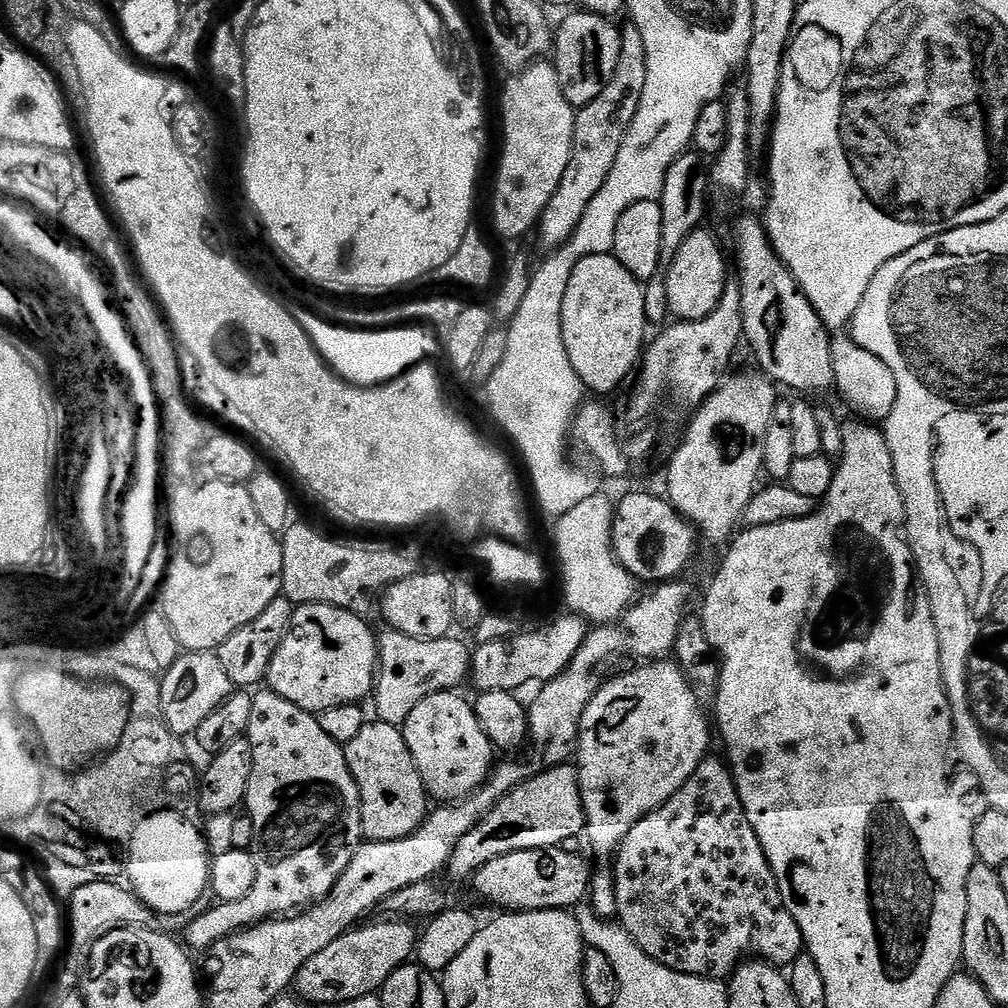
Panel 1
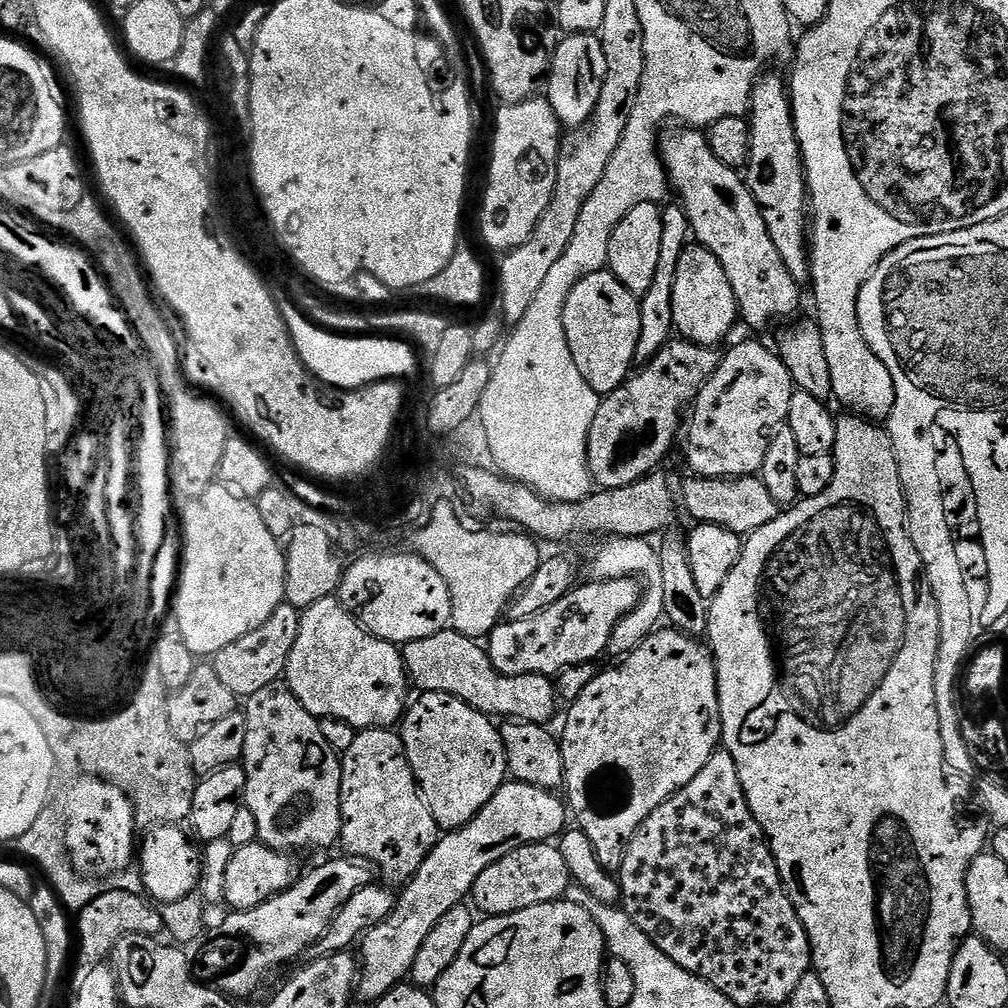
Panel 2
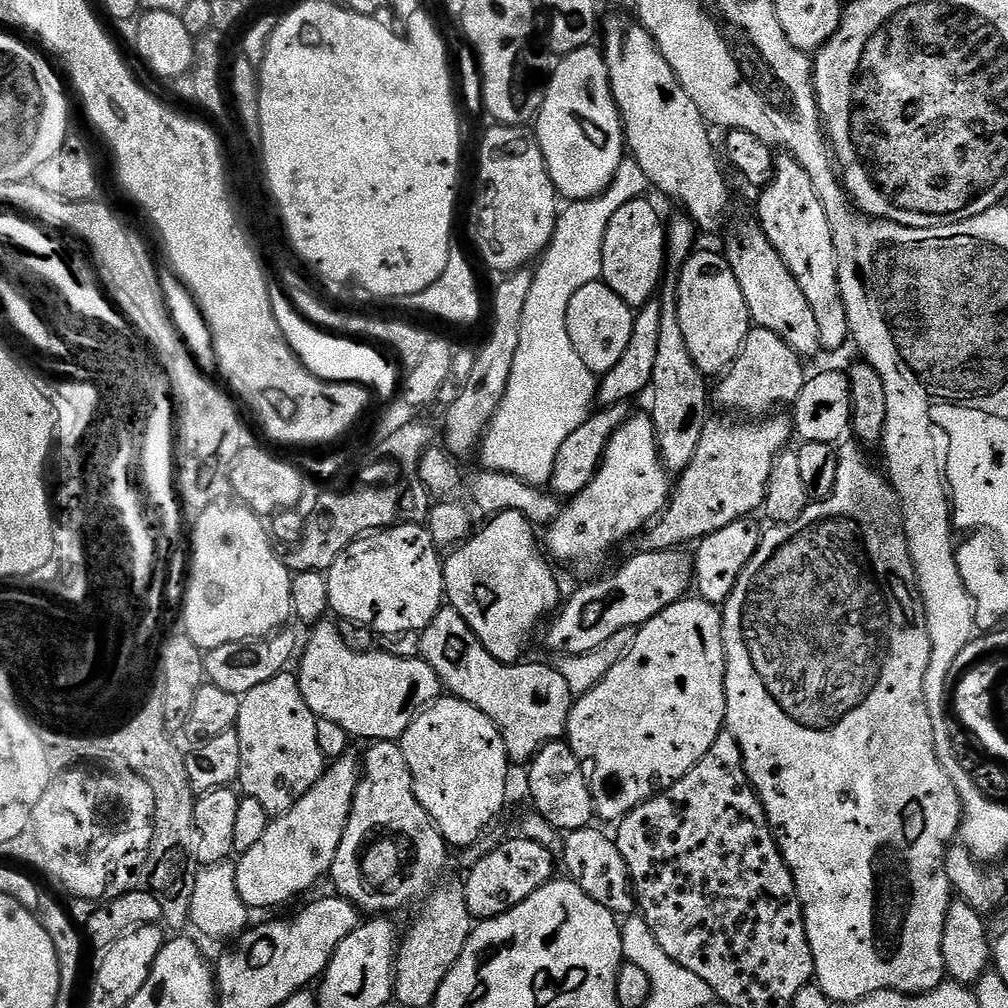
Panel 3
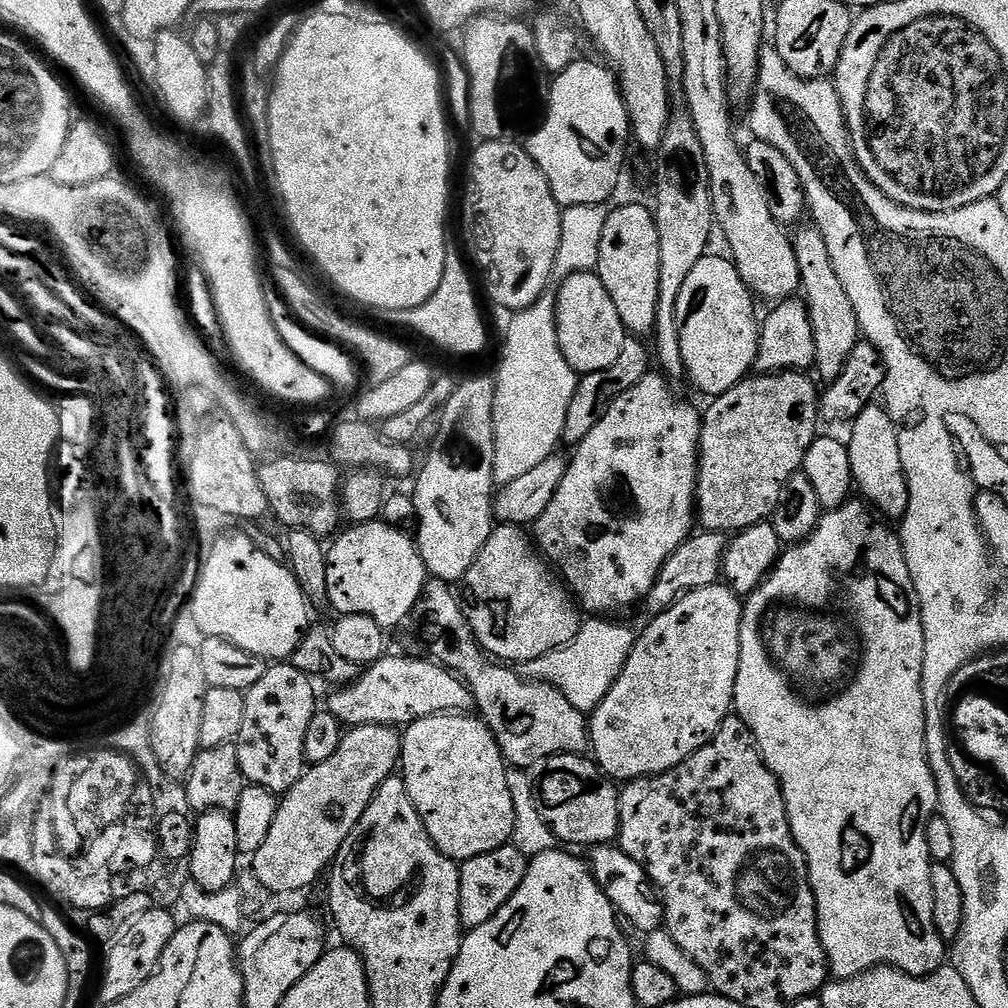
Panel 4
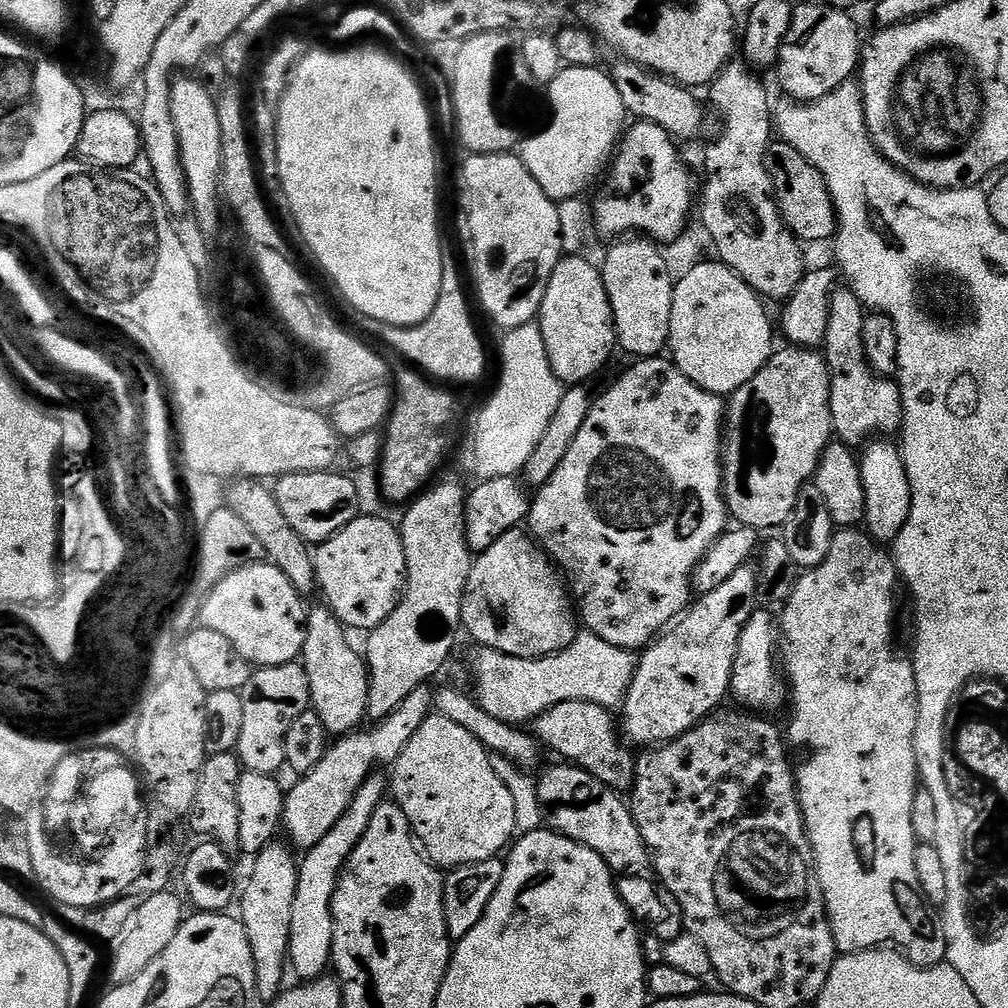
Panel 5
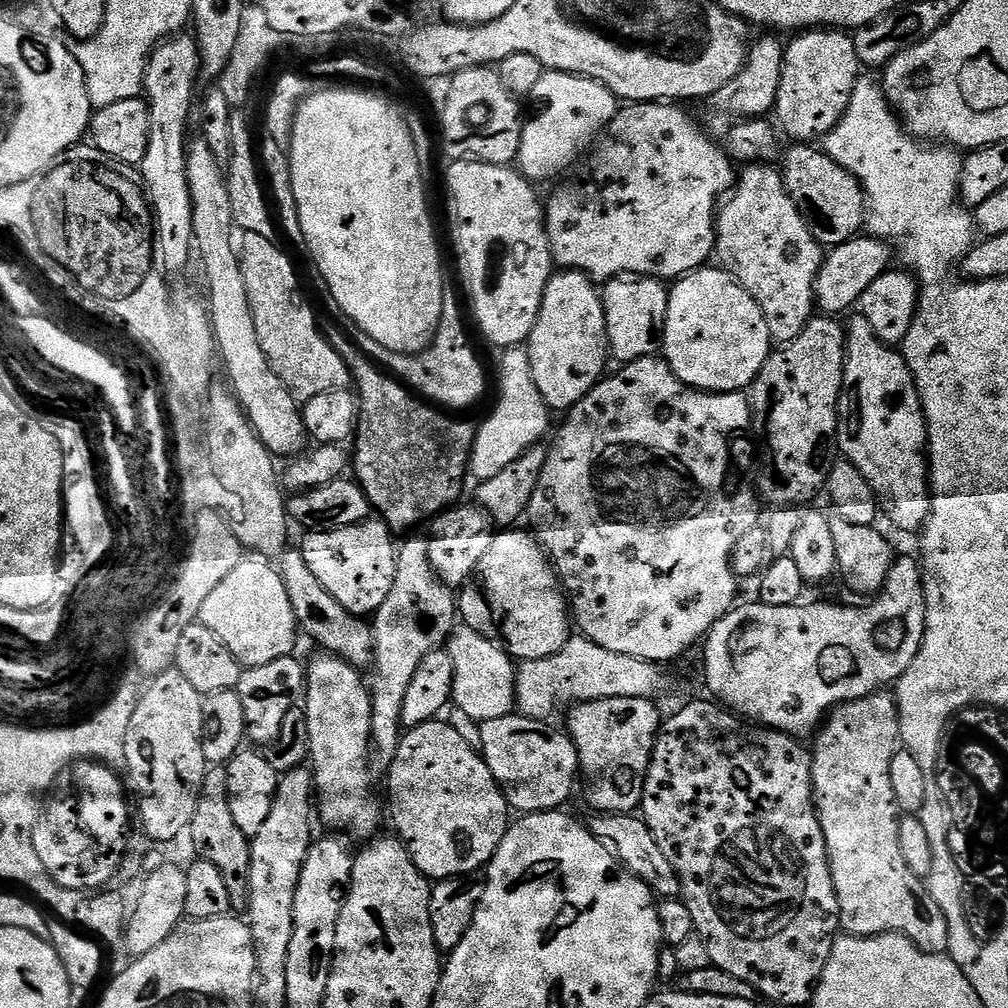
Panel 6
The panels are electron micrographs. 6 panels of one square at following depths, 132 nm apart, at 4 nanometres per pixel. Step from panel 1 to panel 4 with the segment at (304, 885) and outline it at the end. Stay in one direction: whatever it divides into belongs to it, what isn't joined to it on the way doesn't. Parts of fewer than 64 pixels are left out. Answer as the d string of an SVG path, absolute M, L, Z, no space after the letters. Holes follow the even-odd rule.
M276 662L244 693L246 711L234 743L240 769L249 785L283 794L304 776L306 729L318 710L316 688L312 684L313 677L290 662Z

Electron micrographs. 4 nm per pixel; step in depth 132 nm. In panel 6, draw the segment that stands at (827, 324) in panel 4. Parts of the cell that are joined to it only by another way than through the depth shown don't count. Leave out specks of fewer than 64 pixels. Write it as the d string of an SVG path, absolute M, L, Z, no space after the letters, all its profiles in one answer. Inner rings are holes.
M853 315L852 321L846 324L846 355L844 357L844 391L840 393L840 421L838 422L838 448L841 453L854 466L858 466L858 470L862 470L862 478L866 478L866 482L870 482L870 486L875 490L876 495L882 505L883 515L888 515L888 520L896 528L901 528L904 532L919 533L924 527L926 518L930 514L930 506L932 505L932 489L930 487L930 477L928 474L928 423L924 417L924 407L920 401L920 395L916 389L916 379L912 377L910 366L905 362L903 355L895 347L884 344L878 334L874 334L874 330L870 326L870 322L866 322L866 318L862 315Z

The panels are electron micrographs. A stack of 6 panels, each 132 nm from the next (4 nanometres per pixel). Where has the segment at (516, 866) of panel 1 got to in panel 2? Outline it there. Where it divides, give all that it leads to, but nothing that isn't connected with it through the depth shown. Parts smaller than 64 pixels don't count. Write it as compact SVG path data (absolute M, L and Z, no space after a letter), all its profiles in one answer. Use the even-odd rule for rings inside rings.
M552 842L527 844L506 854L506 858L498 858L494 866L486 866L486 870L478 874L478 882L474 882L470 900L477 909L480 907L484 911L485 917L505 916L535 904L561 899L569 887L570 875L559 847Z

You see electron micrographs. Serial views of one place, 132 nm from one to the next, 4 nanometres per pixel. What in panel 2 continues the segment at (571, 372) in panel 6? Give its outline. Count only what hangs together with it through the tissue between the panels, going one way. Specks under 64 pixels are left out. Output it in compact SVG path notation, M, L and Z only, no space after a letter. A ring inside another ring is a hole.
M605 270L586 274L586 278L582 278L582 282L578 282L566 298L564 329L574 366L578 366L590 390L594 390L601 398L618 390L636 364L638 334L642 330L642 314L637 296L626 290L626 286L622 286L622 282L618 282L612 272Z

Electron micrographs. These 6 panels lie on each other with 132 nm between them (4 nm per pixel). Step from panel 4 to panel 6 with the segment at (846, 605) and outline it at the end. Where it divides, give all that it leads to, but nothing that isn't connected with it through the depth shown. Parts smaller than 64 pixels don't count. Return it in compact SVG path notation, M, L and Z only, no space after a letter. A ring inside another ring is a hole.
M881 690L874 696L851 700L849 704L833 708L816 738L816 748L811 749L812 794L816 797L816 813L828 847L828 865L838 894L841 929L850 936L883 936L885 932L897 932L924 952L947 953L946 918L938 902L930 898L927 883L906 866L902 846L898 846L898 826L902 816L890 782L890 762L898 751L900 738L900 711L896 708L895 695Z

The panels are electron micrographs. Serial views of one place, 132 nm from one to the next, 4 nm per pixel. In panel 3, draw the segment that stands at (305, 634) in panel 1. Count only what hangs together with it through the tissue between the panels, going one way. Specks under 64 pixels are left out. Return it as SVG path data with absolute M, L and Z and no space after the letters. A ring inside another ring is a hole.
M321 622L311 629L312 637L308 645L303 645L298 679L302 696L306 698L306 706L316 715L317 720L338 722L349 737L356 736L363 742L377 740L399 741L404 731L411 726L418 713L435 704L442 696L442 685L438 674L423 658L411 660L408 656L395 656L392 652L355 652L348 648L346 641L340 637L340 632L332 624Z

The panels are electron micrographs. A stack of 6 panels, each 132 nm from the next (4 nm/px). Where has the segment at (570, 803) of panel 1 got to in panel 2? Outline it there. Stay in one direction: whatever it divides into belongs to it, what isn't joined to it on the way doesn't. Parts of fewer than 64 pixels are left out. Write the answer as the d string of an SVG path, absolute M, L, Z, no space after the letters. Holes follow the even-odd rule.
M505 782L482 806L482 810L473 820L466 822L466 826L453 828L445 831L437 839L436 845L432 847L429 856L425 858L415 875L403 885L399 893L394 910L390 918L378 922L369 932L364 933L359 941L358 949L358 996L369 1002L381 1000L390 989L409 979L414 958L418 958L418 950L422 950L422 942L430 938L430 930L450 914L450 910L461 907L471 897L474 882L478 882L478 874L486 870L486 866L494 866L498 858L506 858L516 848L527 844L543 844L559 837L565 831L564 812L566 816L566 804L563 799L556 797L555 791L538 786L530 786L519 782Z

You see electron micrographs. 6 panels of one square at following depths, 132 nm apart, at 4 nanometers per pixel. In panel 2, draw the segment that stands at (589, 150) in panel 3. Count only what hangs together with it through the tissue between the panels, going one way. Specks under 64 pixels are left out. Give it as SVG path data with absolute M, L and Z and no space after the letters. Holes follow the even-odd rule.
M578 32L565 35L563 39L555 45L552 53L550 71L546 76L546 98L561 125L576 130L587 125L594 114L594 106L598 106L598 94L602 94L602 82L606 82L606 54L602 54L599 35Z

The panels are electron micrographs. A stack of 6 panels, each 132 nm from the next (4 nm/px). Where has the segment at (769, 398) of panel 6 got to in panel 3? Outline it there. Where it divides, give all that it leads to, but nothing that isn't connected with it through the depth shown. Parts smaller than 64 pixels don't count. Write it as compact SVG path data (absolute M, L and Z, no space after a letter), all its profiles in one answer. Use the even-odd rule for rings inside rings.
M780 415L744 422L748 424L709 419L708 425L702 430L702 438L698 438L698 450L694 450L694 458L690 458L682 475L675 481L674 495L669 499L666 511L635 537L635 551L671 552L684 546L687 540L692 540L691 542L705 540L710 534L722 530L722 526L730 526L730 522L751 517L753 515L751 512L759 513L764 507L768 479L776 457L791 445L788 444L791 440L794 440L794 421L791 415Z

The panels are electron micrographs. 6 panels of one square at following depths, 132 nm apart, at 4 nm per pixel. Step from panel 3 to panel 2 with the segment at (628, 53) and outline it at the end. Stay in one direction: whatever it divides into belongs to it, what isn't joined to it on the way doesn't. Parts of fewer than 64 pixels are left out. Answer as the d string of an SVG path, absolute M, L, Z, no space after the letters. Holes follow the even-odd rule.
M684 126L679 130L681 132L665 131L659 137L660 158L664 161L671 191L680 195L678 200L684 213L688 215L688 226L695 243L710 250L710 254L714 254L714 258L722 262L726 278L730 278L739 319L743 323L745 320L752 328L764 328L775 320L784 320L787 316L794 315L800 308L801 285L792 277L790 270L786 270L786 262L782 262L782 254L778 254L778 246L774 246L770 230L766 230L766 218L762 218L762 210L754 194L750 194L747 179L737 169L726 166L726 162L718 162L703 131L691 126Z

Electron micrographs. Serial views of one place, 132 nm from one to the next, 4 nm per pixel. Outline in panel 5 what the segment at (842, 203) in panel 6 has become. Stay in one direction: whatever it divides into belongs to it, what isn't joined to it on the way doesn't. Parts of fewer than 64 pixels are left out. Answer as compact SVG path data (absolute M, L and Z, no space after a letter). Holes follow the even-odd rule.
M773 142L766 150L766 170L774 186L776 205L790 231L801 242L807 240L831 241L836 235L836 207L830 198L826 178L798 150L786 143Z

